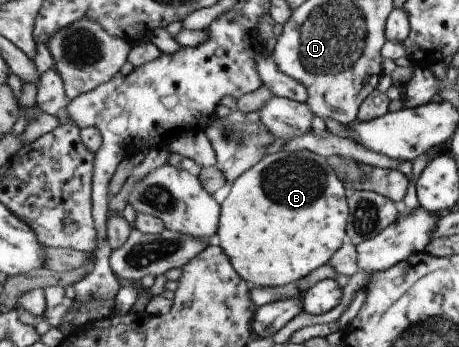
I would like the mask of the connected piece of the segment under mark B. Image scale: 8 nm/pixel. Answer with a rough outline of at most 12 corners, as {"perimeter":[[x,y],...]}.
{"perimeter":[[279,149],[232,182],[214,243],[255,287],[346,239],[327,157]]}

